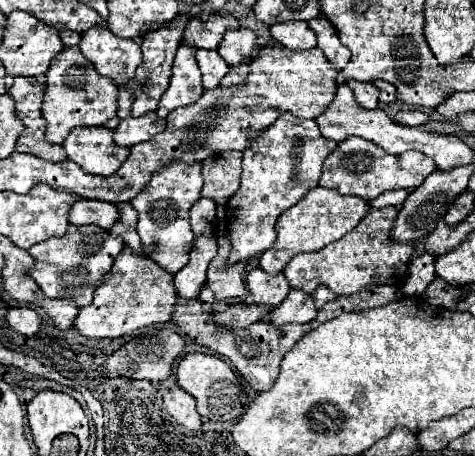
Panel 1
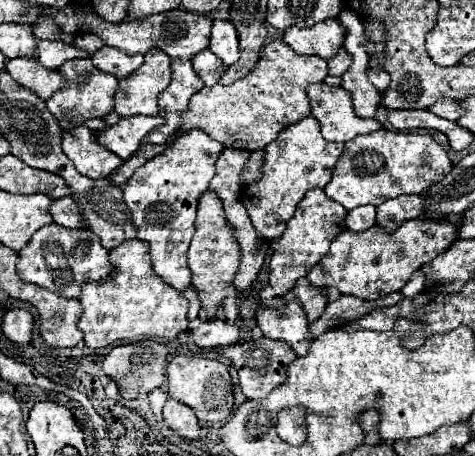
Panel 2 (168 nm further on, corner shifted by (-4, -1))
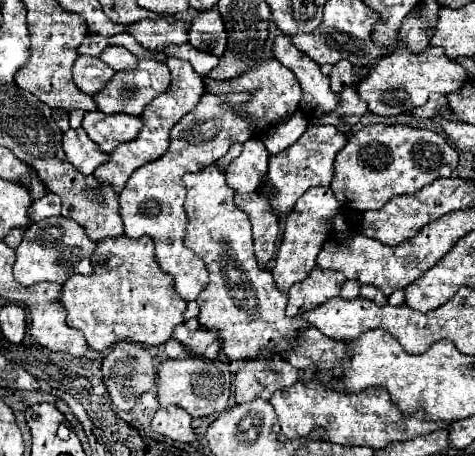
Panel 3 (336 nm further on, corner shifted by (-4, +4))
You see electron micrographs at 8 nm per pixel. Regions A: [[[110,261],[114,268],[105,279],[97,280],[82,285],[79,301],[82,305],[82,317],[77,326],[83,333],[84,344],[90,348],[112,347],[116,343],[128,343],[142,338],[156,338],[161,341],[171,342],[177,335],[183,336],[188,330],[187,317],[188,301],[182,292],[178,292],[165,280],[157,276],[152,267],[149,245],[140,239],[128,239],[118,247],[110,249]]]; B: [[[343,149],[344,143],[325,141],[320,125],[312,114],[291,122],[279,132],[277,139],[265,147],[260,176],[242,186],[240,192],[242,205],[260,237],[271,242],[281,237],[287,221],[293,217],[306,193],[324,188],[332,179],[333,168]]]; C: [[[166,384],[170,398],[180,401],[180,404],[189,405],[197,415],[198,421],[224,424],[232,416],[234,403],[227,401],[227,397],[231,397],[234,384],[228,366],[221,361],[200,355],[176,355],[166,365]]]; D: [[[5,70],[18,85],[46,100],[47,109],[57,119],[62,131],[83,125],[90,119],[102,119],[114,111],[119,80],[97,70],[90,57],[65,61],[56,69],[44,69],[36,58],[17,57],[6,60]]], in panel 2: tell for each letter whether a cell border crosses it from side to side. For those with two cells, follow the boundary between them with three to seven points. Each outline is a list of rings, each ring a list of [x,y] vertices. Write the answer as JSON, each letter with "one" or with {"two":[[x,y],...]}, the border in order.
{"A":"one","B":"one","C":"one","D":{"two":[[58,70],[63,84],[50,97],[45,99]]}}

